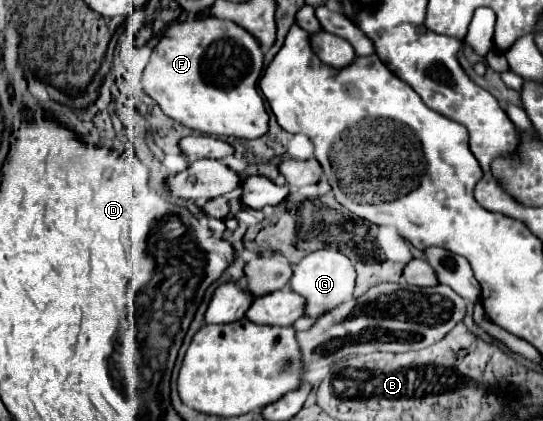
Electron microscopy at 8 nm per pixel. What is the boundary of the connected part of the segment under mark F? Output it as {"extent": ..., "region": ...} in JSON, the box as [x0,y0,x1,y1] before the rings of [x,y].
{"extent":[144,17,268,139],"region":[[[198,17],[168,27],[144,71],[144,91],[174,121],[204,135],[256,139],[268,131],[268,113],[258,91],[264,53],[256,39],[232,21]]]}

